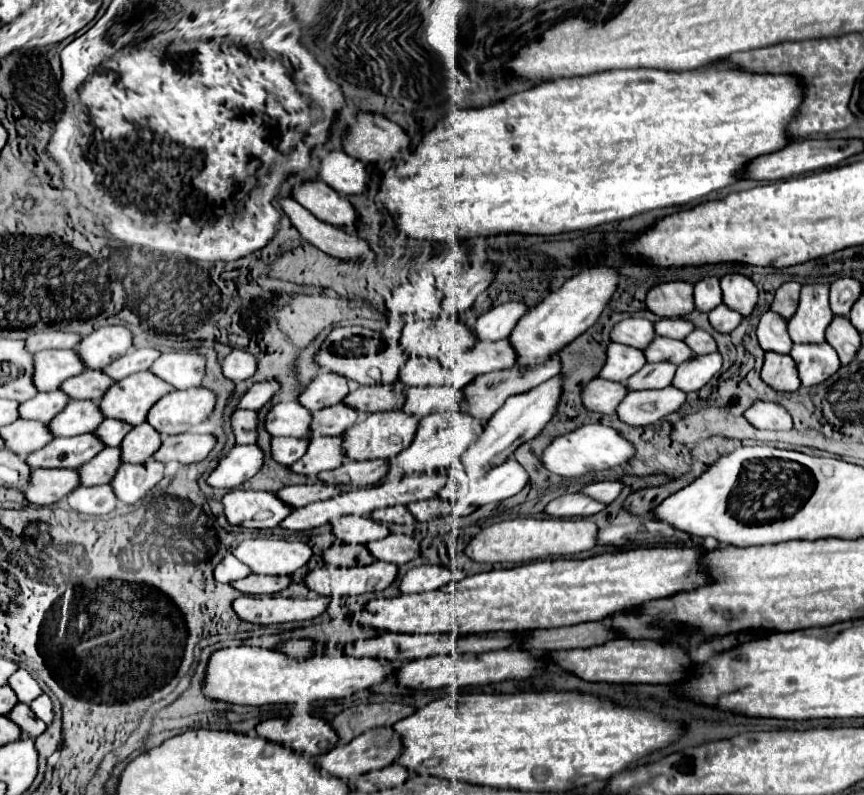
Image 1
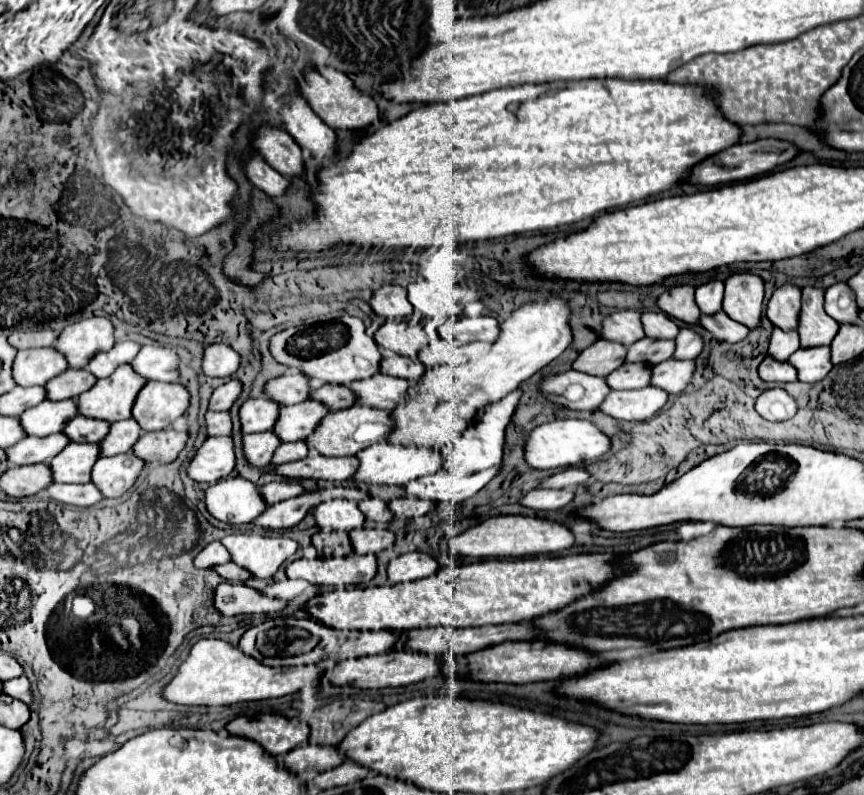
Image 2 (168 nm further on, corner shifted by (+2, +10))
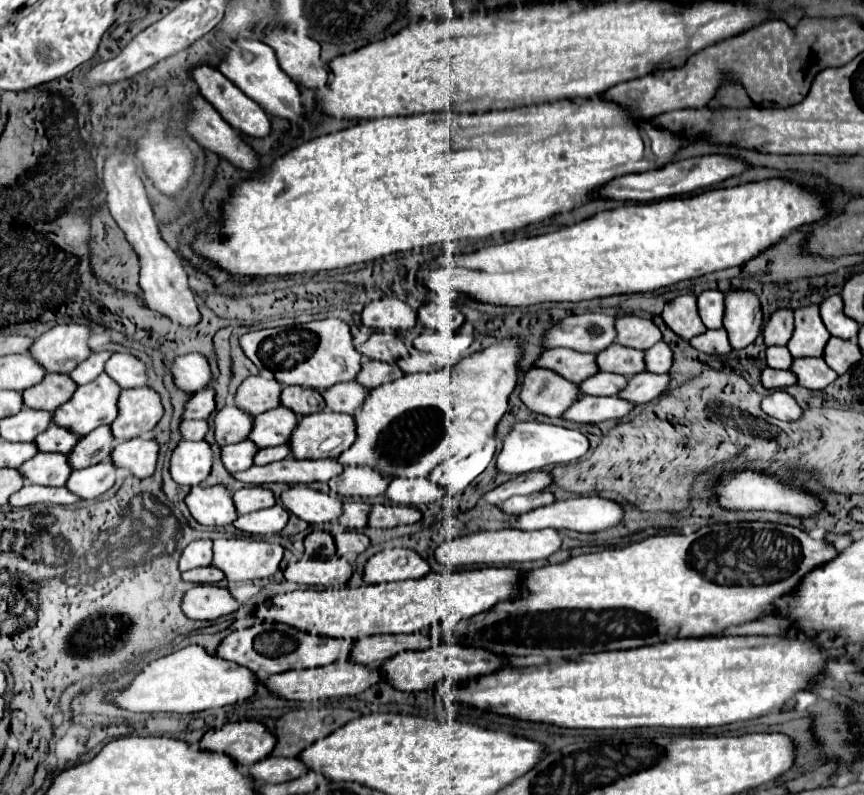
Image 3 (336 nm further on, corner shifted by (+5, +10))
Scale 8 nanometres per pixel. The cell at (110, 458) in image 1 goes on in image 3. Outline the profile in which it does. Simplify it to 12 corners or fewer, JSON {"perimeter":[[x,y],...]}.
{"perimeter":[[38,453],[18,471],[26,481],[62,487],[68,457]]}

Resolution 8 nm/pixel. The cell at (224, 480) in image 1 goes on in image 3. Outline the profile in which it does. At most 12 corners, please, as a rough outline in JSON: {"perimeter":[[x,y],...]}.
{"perimeter":[[182,439],[170,457],[178,485],[200,485],[212,467],[206,441]]}

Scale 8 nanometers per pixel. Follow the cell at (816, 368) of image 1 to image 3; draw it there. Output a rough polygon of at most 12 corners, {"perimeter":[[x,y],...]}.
{"perimeter":[[794,359],[798,385],[812,391],[838,377],[824,359]]}

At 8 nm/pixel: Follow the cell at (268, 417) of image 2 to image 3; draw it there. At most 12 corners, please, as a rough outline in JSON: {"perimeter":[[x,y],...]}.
{"perimeter":[[232,405],[214,415],[220,447],[244,441],[252,419]]}

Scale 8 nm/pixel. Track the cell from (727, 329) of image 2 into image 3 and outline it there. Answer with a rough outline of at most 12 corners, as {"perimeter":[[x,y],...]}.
{"perimeter":[[724,329],[704,331],[690,345],[708,355],[732,351]]}

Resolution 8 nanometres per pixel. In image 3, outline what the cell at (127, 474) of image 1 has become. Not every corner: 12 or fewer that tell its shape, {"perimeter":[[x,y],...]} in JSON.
{"perimeter":[[110,461],[72,471],[66,489],[96,499],[116,481]]}

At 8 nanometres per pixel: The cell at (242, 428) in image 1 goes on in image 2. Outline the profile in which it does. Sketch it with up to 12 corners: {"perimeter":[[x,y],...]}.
{"perimeter":[[209,411],[209,435],[231,435],[229,411]]}

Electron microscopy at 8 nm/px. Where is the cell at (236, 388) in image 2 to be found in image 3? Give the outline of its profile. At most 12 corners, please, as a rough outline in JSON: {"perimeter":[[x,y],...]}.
{"perimeter":[[214,391],[194,393],[182,419],[208,419],[214,411]]}

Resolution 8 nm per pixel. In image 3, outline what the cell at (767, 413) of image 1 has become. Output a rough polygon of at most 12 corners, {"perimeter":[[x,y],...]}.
{"perimeter":[[786,391],[762,399],[762,411],[780,421],[796,421],[802,407]]}

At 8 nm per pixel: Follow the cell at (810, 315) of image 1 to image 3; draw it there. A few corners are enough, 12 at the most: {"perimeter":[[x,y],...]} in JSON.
{"perimeter":[[818,305],[794,311],[792,357],[822,357],[830,335]]}

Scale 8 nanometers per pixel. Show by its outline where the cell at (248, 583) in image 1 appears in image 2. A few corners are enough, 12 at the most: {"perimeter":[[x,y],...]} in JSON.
{"perimeter":[[235,563],[213,567],[227,581],[247,581],[251,573]]}

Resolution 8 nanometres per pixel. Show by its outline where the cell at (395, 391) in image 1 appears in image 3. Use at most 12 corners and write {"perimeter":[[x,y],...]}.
{"perimeter":[[284,387],[280,405],[298,417],[324,409],[320,393],[308,387]]}

